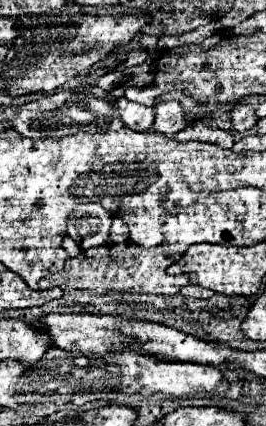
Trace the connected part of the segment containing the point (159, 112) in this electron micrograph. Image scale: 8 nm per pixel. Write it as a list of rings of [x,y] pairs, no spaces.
[[[163,101],[155,107],[155,123],[153,129],[165,135],[175,135],[181,127],[185,127],[185,117],[183,117],[183,107],[179,101]]]

